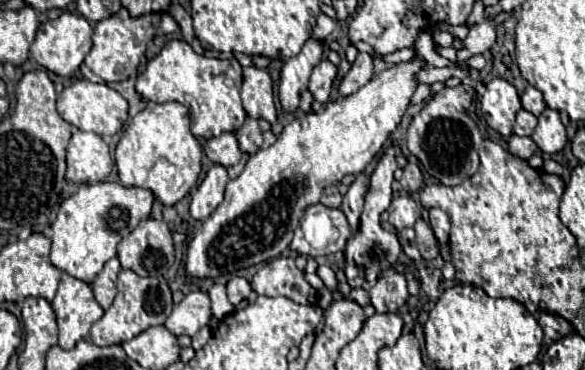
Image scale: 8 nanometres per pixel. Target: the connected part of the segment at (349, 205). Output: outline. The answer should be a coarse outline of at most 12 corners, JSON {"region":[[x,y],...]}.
{"region":[[357,173],[341,211],[355,231],[367,193],[367,175]]}

